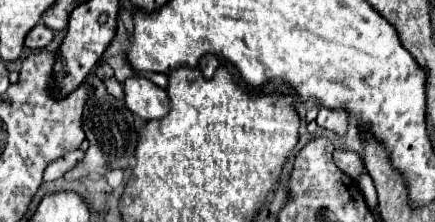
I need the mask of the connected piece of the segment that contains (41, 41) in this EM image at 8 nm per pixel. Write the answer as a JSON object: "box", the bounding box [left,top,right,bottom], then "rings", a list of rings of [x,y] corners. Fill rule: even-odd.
{"box":[26,21,54,49],"rings":[[[42,21],[26,35],[26,47],[30,49],[44,49],[54,39],[54,31],[42,25]]]}

